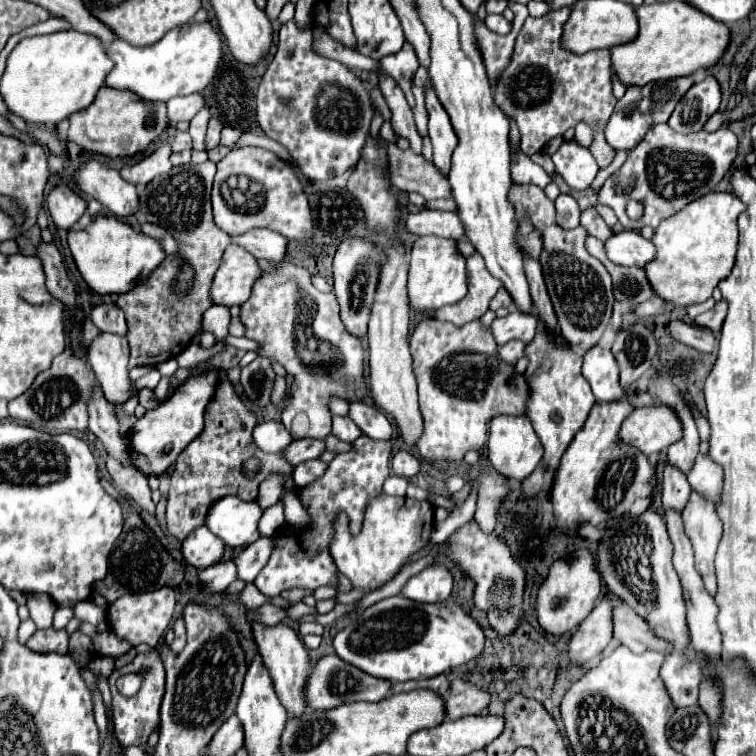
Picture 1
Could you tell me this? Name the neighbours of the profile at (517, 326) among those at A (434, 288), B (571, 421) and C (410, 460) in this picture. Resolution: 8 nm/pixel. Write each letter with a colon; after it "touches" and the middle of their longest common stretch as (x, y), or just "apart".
A: apart
B: touches (534, 335)
C: apart

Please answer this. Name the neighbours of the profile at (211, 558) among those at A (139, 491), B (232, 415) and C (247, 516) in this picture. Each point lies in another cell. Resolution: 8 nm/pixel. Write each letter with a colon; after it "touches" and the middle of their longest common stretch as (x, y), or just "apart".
A: apart
B: touches (190, 532)
C: touches (215, 534)

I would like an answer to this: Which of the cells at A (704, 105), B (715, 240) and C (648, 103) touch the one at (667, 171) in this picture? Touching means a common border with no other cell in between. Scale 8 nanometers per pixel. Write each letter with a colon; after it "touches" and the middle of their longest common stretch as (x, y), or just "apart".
A: touches (681, 132)
B: touches (684, 207)
C: touches (647, 133)

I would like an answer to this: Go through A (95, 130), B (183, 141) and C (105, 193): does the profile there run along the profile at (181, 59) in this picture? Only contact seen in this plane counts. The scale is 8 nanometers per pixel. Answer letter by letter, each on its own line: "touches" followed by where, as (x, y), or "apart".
A: touches (134, 94)
B: apart
C: apart

